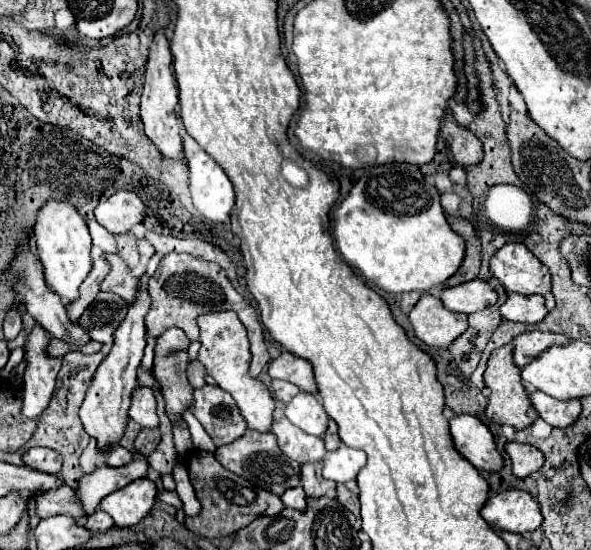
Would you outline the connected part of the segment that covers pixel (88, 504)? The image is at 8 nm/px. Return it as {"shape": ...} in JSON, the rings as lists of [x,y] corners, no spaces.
{"shape":[[[135,456],[133,462],[129,462],[127,466],[121,466],[121,468],[101,466],[95,472],[83,476],[83,480],[79,482],[77,496],[83,502],[87,514],[93,514],[95,508],[99,506],[99,502],[107,494],[111,494],[111,492],[127,486],[133,480],[145,478],[147,470],[149,470],[149,462],[143,456]]]}

